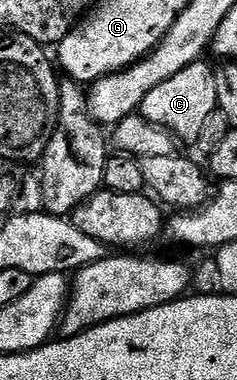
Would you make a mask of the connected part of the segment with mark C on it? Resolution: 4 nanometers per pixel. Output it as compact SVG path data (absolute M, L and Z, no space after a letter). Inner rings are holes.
M201 60L190 64L182 68L178 76L170 76L170 80L158 84L154 92L146 92L146 100L142 100L138 113L146 120L150 120L150 124L168 130L173 138L181 143L194 144L202 132L204 121L209 118L210 112L217 109L218 92L214 92L216 71L206 63L207 61Z

